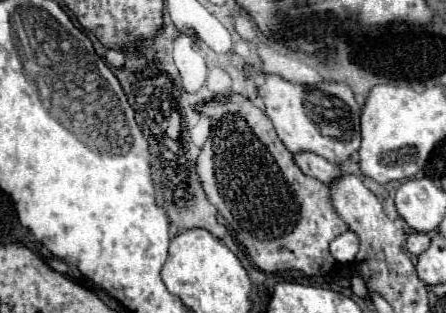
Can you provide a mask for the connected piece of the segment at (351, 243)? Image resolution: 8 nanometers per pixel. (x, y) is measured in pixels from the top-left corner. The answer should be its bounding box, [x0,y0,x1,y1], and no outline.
[331,230,357,264]

